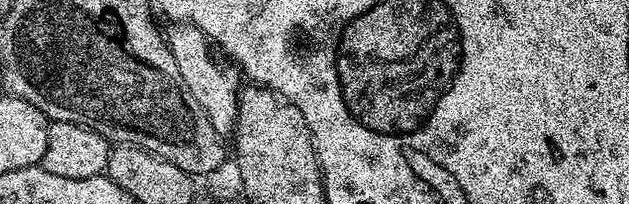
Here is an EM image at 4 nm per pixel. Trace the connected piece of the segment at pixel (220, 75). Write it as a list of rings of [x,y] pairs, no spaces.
[[[176,22],[171,27],[172,29],[167,29],[166,32],[168,48],[174,54],[174,62],[178,65],[178,74],[182,74],[182,82],[186,82],[186,90],[190,90],[190,94],[194,94],[194,102],[198,102],[198,106],[202,106],[202,110],[210,118],[210,126],[214,126],[216,133],[222,138],[231,137],[236,127],[236,115],[238,114],[238,102],[240,101],[240,90],[242,87],[241,73],[235,67],[232,67],[233,69],[223,68],[212,57],[211,50],[213,51],[213,49],[210,47],[208,37],[204,35],[202,30],[198,30],[195,24],[191,22]]]

